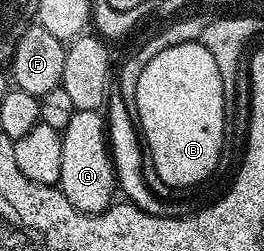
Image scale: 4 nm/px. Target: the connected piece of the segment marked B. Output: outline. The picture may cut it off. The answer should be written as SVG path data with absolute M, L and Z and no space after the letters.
M195 40L179 44L178 46L170 46L170 50L162 50L162 54L158 54L155 58L150 58L150 62L147 63L146 70L143 71L139 80L138 114L144 116L144 124L139 127L139 131L142 133L142 140L146 145L147 155L149 157L152 155L152 168L156 171L157 178L168 188L192 188L195 184L202 183L220 164L220 151L224 148L224 119L226 119L222 74L218 74L218 66L214 63L210 50L206 50L204 44Z

